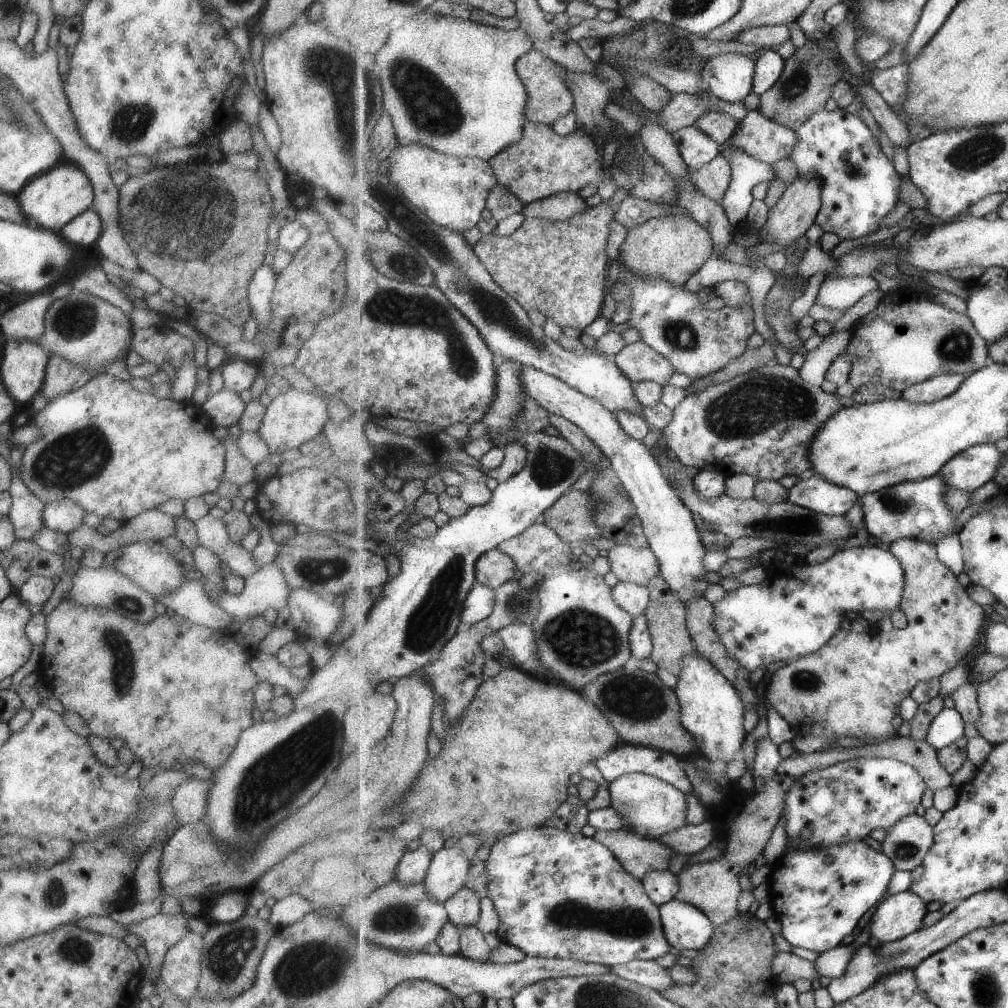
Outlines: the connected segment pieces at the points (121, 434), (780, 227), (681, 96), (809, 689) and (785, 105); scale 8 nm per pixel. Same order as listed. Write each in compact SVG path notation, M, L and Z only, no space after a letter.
M107 372L93 375L77 390L69 391L47 401L43 409L37 413L31 413L31 420L39 427L40 438L27 445L23 450L20 459L20 479L27 487L27 490L45 505L53 501L67 499L76 502L88 513L95 512L95 514L99 514L103 518L115 518L115 520L123 523L147 509L155 509L158 504L169 500L169 498L177 498L177 500L184 501L191 497L202 497L205 493L212 493L223 479L225 466L224 446L222 442L218 442L213 438L211 435L213 426L196 404L176 401L171 397L160 399L149 392L142 393L131 387L127 381L119 380L111 374L107 374Z
M798 175L796 179L787 186L780 199L768 211L767 220L761 228L760 233L766 236L764 242L775 242L784 246L784 250L791 242L796 242L801 236L813 226L822 207L822 184L815 178L807 175Z
M709 88L709 91L704 93L689 94L684 92L675 95L671 102L658 114L660 117L659 124L673 134L680 128L694 125L712 109L729 113L739 123L744 121L750 111L745 108L745 104L742 102L730 103L715 96Z
M907 537L899 539L898 541L890 544L890 551L902 562L903 568L906 571L906 585L904 586L903 600L901 601L900 608L908 615L908 625L905 628L893 628L888 632L879 632L871 628L864 633L857 633L848 630L843 630L840 627L838 632L834 634L833 638L826 645L823 645L818 651L806 654L797 660L787 662L787 664L774 672L770 679L769 687L766 694L766 704L778 712L782 718L791 726L796 736L803 736L803 730L809 734L813 730L817 730L819 736L857 736L861 740L873 740L873 738L889 739L890 737L897 737L897 726L893 726L893 718L897 716L899 702L903 702L907 696L910 696L911 691L923 681L930 681L934 678L940 679L945 673L953 670L961 661L970 657L970 651L976 651L976 647L982 644L983 628L989 621L988 616L985 616L985 610L981 605L971 600L971 596L967 594L967 587L961 586L957 575L948 567L943 564L943 561L938 557L938 546L932 542L927 542L918 538Z
M831 36L826 43L807 40L803 47L788 58L783 74L776 84L759 96L757 109L771 120L787 128L797 129L812 115L825 108L835 84L842 78L843 63L845 62L837 49L837 43Z

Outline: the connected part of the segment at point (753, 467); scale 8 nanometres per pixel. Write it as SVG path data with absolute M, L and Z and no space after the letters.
M775 360L698 393L690 392L672 409L672 419L662 432L673 454L684 466L691 466L695 473L719 471L727 477L745 473L759 481L780 481L793 475L808 475L812 465L810 444L818 436L818 430L843 408L837 394L812 385L793 366L784 366Z

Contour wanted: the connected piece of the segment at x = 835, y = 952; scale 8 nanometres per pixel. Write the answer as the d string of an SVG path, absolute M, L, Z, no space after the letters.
M866 924L862 928L861 933L855 937L853 943L847 945L841 943L838 947L835 947L830 951L818 953L813 961L813 964L817 967L818 974L830 979L843 976L847 970L847 965L849 964L853 953L858 949L858 946L869 941L869 933L870 927L869 924Z

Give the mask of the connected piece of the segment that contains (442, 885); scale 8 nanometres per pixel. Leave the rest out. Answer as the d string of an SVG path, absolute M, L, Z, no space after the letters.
M458 842L449 849L440 849L431 861L424 880L430 898L443 905L453 898L466 886L472 864L473 860L467 860Z

